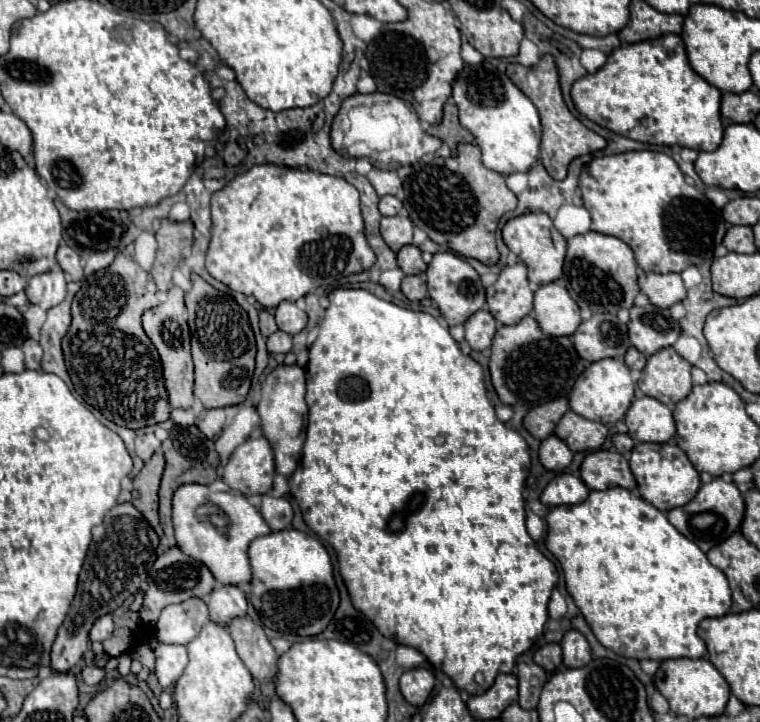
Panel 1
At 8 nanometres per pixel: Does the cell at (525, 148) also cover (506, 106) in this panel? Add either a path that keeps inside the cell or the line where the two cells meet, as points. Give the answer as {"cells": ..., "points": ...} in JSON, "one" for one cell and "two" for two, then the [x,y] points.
{"cells":"one","points":[[517,127]]}

